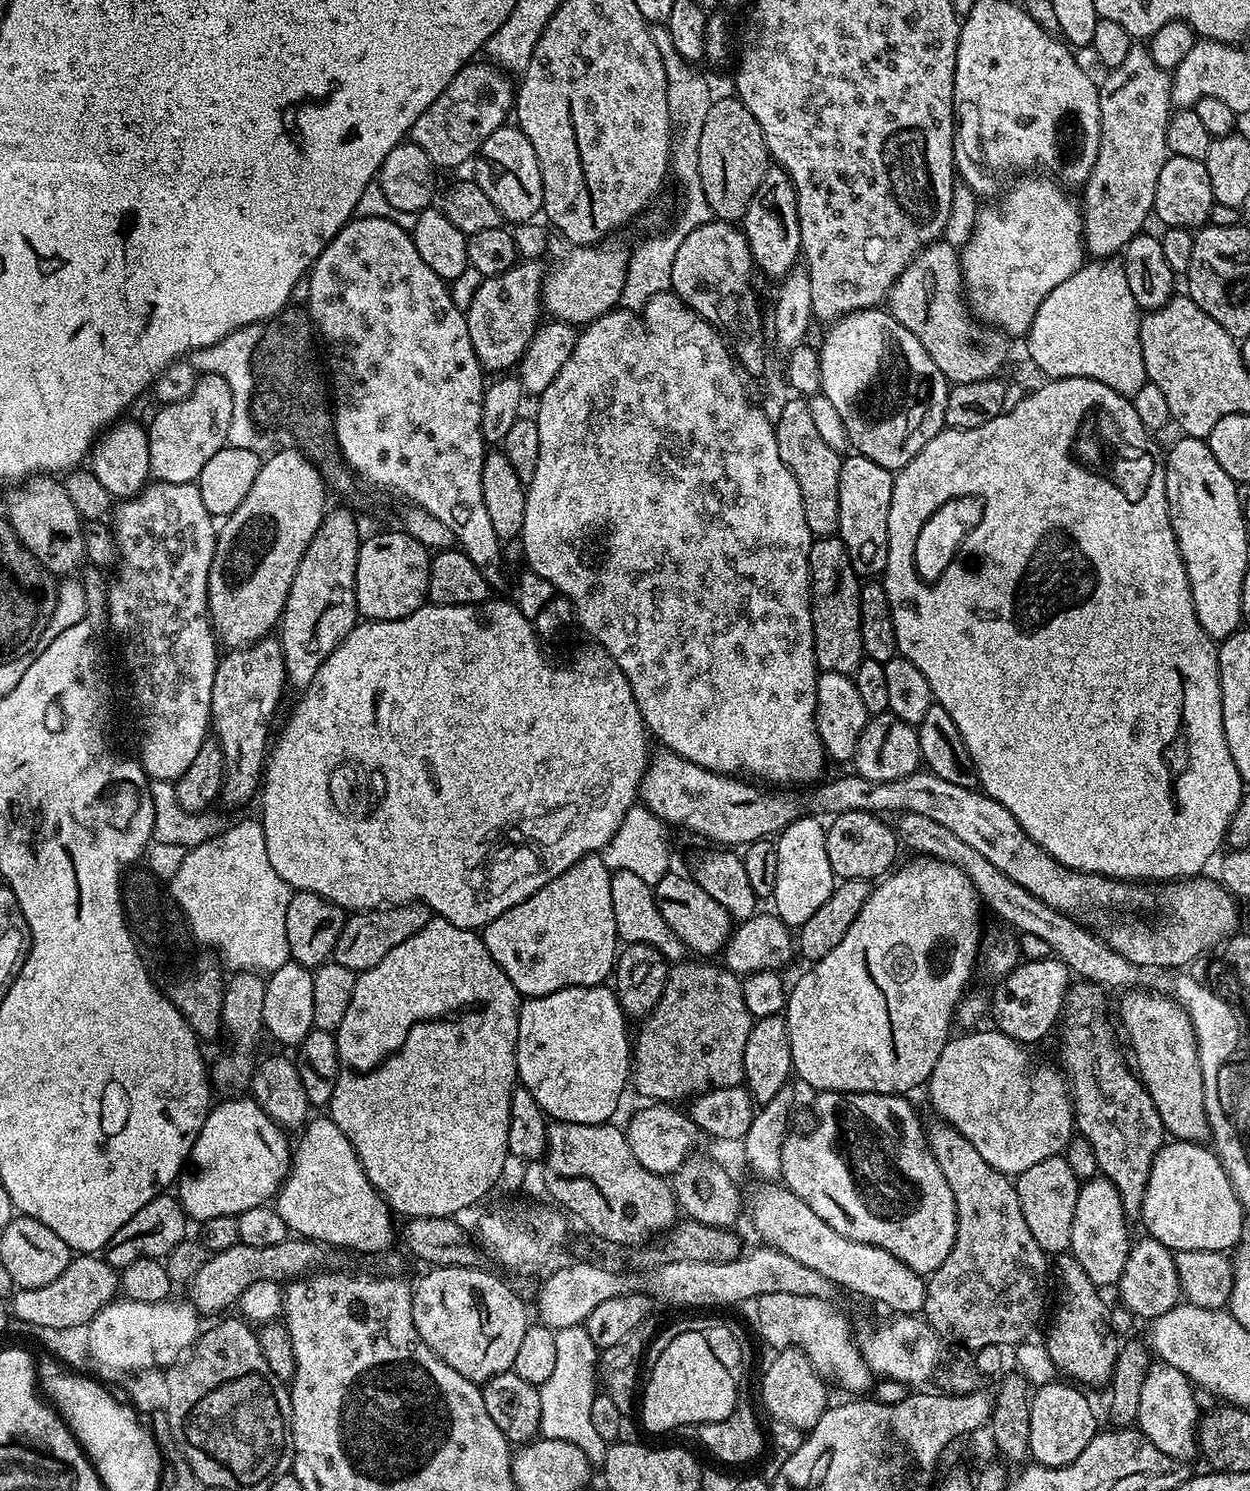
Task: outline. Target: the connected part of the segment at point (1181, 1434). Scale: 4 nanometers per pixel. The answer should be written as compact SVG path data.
M1163 1362L1153 1363L1146 1374L1146 1382L1142 1382L1142 1402L1138 1402L1136 1424L1162 1454L1170 1454L1170 1458L1192 1462L1197 1459L1198 1445L1196 1430L1202 1415L1197 1408L1192 1393L1194 1385L1182 1370L1174 1370L1174 1366Z

